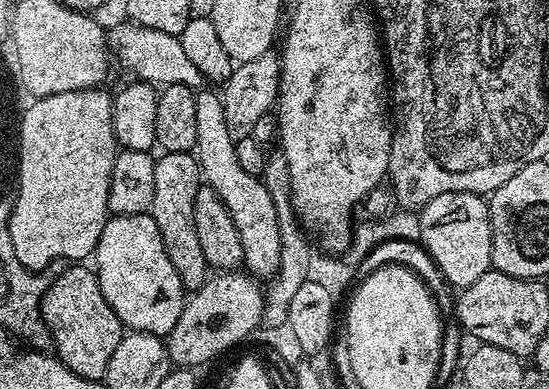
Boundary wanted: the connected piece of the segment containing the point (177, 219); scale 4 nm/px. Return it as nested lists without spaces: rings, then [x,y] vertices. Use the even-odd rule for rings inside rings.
[[[163,152],[161,156],[154,162],[156,195],[152,195],[149,214],[156,219],[156,227],[160,227],[164,251],[168,251],[168,259],[172,259],[176,275],[180,275],[180,283],[186,290],[193,291],[205,285],[208,280],[208,266],[204,259],[204,251],[200,251],[200,239],[196,239],[192,211],[192,203],[196,203],[196,191],[200,184],[198,158],[193,152]]]

